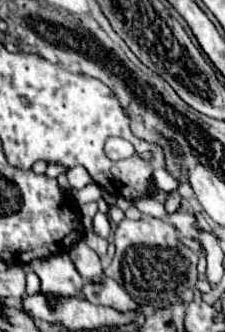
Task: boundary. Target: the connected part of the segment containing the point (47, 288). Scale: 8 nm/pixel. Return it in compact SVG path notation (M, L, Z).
M66 252L54 254L44 260L34 260L26 264L26 270L34 270L42 282L42 294L48 300L54 298L82 298L84 280L76 272L70 256Z

